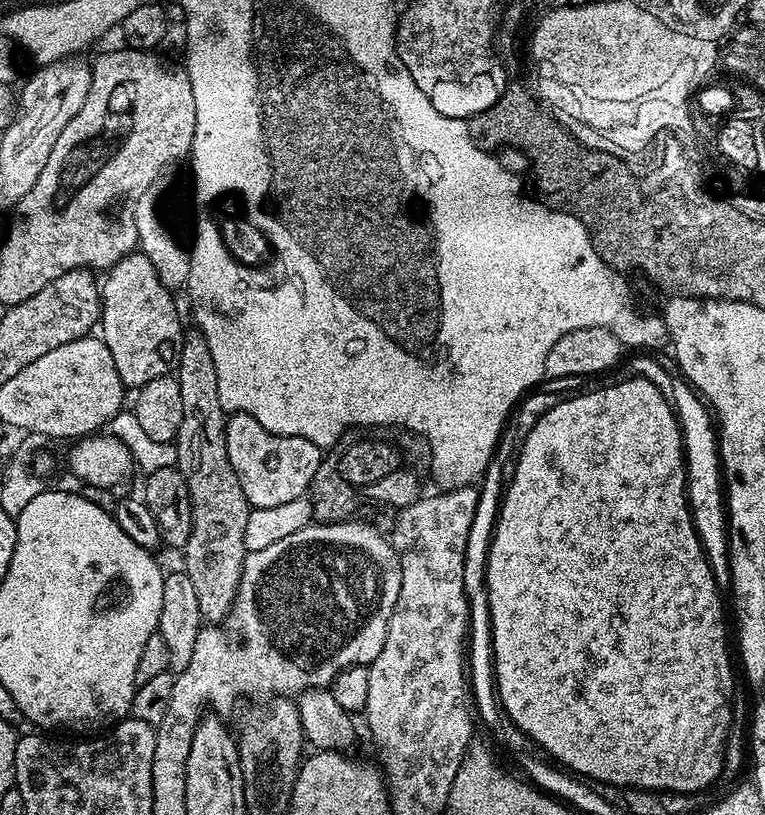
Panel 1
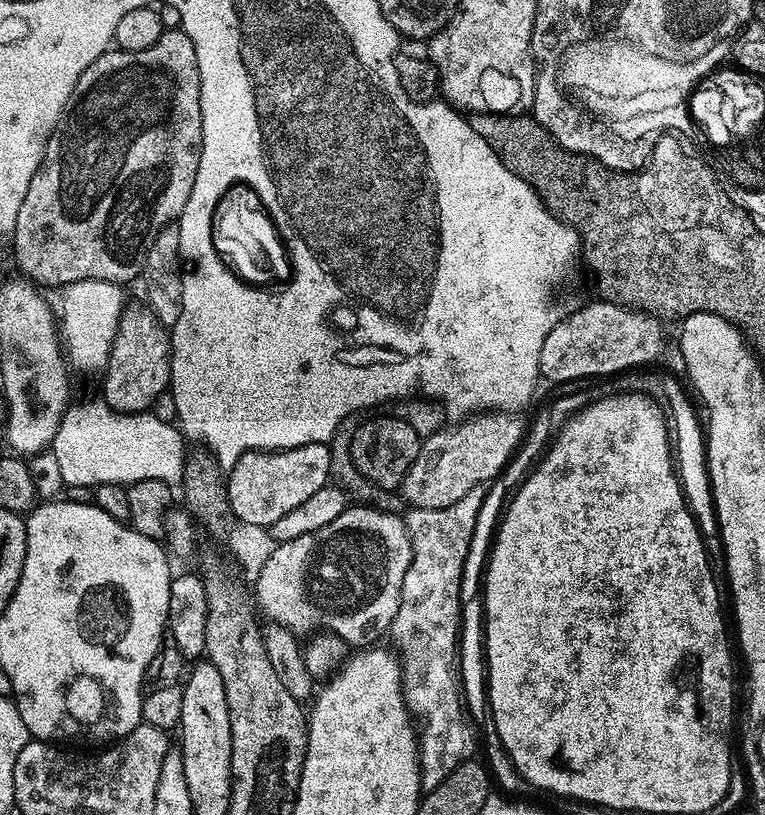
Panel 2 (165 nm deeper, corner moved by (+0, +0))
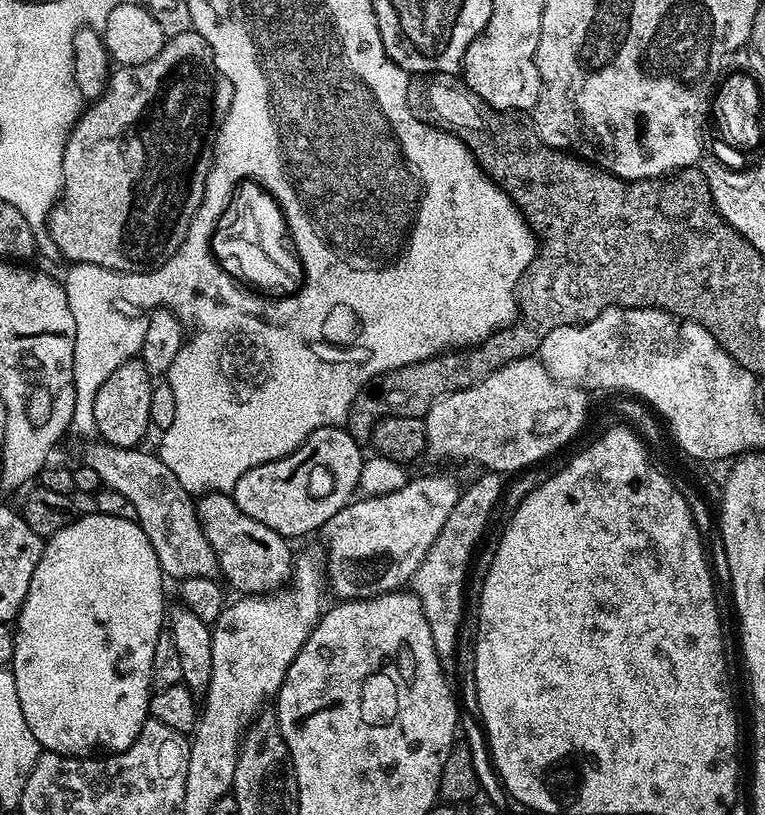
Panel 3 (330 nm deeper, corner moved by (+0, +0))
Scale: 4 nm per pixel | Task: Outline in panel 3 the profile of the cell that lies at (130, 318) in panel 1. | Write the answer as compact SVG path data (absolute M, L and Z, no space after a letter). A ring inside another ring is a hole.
M139 358L128 360L106 378L93 398L93 422L99 439L115 448L134 448L141 443L140 439L150 431L151 396L154 378L146 370Z

